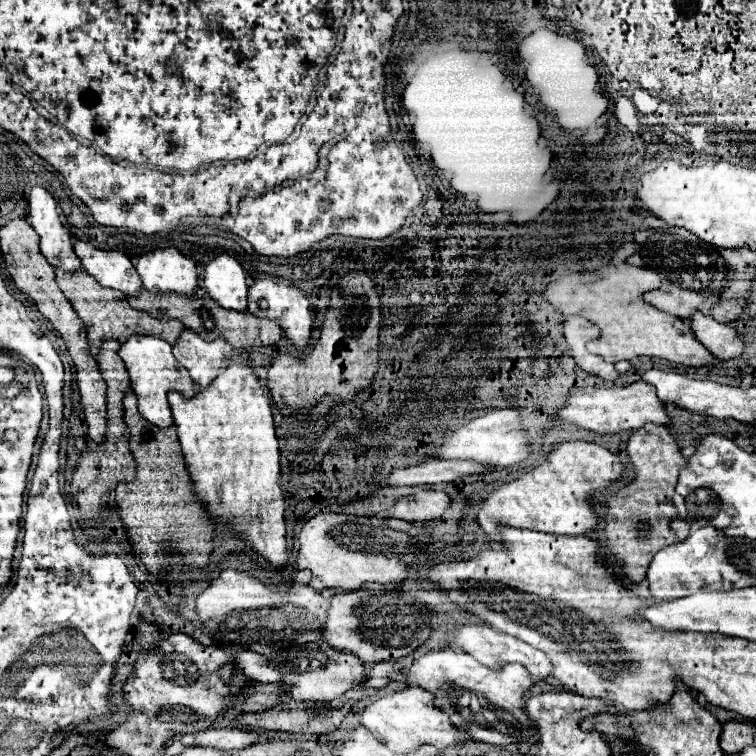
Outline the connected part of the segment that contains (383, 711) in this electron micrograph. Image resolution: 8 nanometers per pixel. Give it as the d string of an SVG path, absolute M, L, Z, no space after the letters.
M406 687L402 691L382 695L366 711L362 711L360 717L362 717L362 725L396 753L416 751L420 745L426 745L426 743L434 745L436 749L446 749L472 739L466 731L454 727L448 715L444 715L440 707L432 705L432 693L420 687Z

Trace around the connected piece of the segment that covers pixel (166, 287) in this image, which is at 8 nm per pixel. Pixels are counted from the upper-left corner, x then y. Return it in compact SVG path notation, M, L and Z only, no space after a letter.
M156 249L140 255L136 271L150 293L178 293L192 297L198 289L198 273L194 261L178 249Z

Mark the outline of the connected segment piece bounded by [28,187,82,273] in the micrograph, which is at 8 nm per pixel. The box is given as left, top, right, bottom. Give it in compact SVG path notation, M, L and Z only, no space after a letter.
M34 187L28 209L28 221L40 235L40 251L48 263L66 273L82 271L82 263L72 247L72 235L60 221L54 197L44 187Z

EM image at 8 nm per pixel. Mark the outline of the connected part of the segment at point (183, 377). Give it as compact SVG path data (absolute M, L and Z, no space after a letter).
M132 335L126 343L122 343L120 347L120 357L126 363L128 375L130 375L130 383L132 383L132 391L138 397L138 411L140 415L150 421L156 427L170 427L172 421L172 413L170 413L170 405L168 405L168 393L170 391L178 391L184 397L192 397L196 395L194 389L194 381L190 379L188 371L184 367L180 367L180 363L176 363L174 355L172 355L172 347L160 339L160 337L150 337L150 335Z

